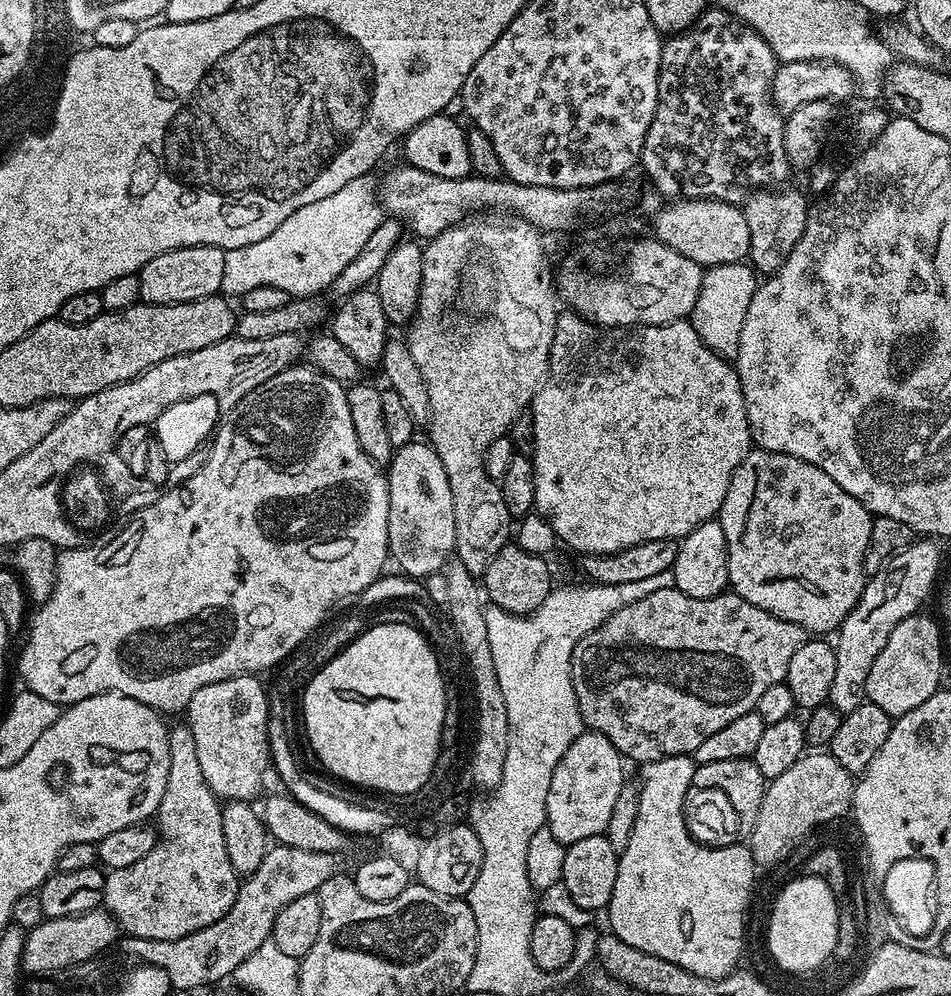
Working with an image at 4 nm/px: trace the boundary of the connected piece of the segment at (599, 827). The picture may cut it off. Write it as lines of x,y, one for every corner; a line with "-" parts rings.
585,730
570,742
566,754
562,754
562,762
550,774
550,790
546,792
546,827
558,842
567,846
582,842
582,838
607,833
614,801
626,783
624,764
625,757
606,734

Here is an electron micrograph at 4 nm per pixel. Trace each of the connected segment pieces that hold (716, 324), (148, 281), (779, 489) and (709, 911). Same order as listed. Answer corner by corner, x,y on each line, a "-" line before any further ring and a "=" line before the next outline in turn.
748,262
716,264
707,269
702,278
702,290
698,294
698,302
694,302
690,322
694,330
698,330
698,338
702,338
702,342
710,346
710,350
729,362
735,361
738,354
742,322
746,322
746,310
750,310
750,298
754,298
757,283
757,273
=
199,244
166,250
158,254
158,258
150,258
150,262
146,262
138,273
141,301
145,304
181,304
217,295
226,267
224,253
225,249
=
756,448
748,453
745,460
740,463
738,470
734,470
734,478
730,478
730,486
726,490
726,498
722,502
718,519
722,526
722,534
726,534
726,546
728,547
728,583
731,591
736,595
746,598
746,602
754,602
762,610
782,618
786,622
794,622
802,626
809,634
835,633
841,622
854,610
858,598
864,592
866,583
866,572
864,576
864,555
867,557
870,552
870,530
872,529
873,513
868,511
858,498
846,494
830,474
818,470
818,466
810,466
810,462
802,462
802,458
794,458
790,454
778,454
770,450
=
671,756
643,765
644,781
639,781
638,818
626,850
619,853
618,878
614,878
614,894
606,909
612,923
611,935
622,938
654,958
666,958
698,978
722,978
737,967
744,952
744,915
748,912
748,899
756,884
758,865
752,857
751,847
743,843
731,848
709,848
699,844
688,833
684,820
684,799
697,770
691,756

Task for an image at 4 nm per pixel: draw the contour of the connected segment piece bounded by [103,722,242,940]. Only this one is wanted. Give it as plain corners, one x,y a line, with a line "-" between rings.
187,723
169,727
170,774
166,774
166,794
162,794
160,809
154,820
158,825
158,835
154,850
134,862
134,866
113,868
104,877
103,907
111,912
112,919
127,935
155,940
177,940
202,926
218,922
234,906
234,898
242,883
230,866
230,854
226,854
226,838
222,838
221,801
206,786
206,777
198,762
198,750
194,747
194,734

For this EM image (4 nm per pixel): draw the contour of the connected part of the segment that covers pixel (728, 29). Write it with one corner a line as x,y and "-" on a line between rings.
709,6
703,14
686,29
669,35
663,41
664,49
660,55
660,73
658,74
658,106
654,110
654,122
650,122
650,130
646,130
646,142
642,146
639,167
644,168
646,175
652,179
652,184
668,196
669,201
674,200
717,200
737,206
743,205
750,195
748,184
752,190
768,190
773,186
784,186
789,183
788,172
790,165
786,146
784,145
785,113
781,112
772,102
772,79
778,67
778,59
774,50
761,38
750,25
744,24
725,9

